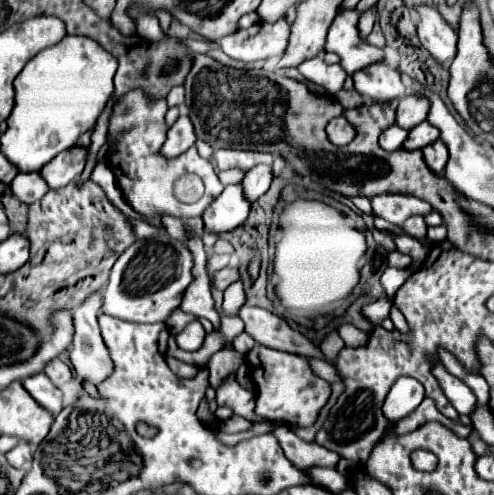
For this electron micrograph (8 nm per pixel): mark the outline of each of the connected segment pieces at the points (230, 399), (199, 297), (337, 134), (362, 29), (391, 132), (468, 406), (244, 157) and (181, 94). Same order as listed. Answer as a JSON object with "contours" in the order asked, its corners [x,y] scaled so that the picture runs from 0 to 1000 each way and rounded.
{"contours":[[[[476,758],[460,762],[451,778],[439,786],[439,818],[443,822],[468,822],[480,838],[504,846],[508,855],[536,855],[545,846],[532,846],[516,834],[516,798],[500,794],[480,770]]],[[[387,475],[383,483],[383,499],[379,499],[395,523],[391,531],[391,568],[379,580],[370,608],[362,616],[362,624],[370,632],[387,632],[399,644],[415,640],[423,644],[435,661],[443,657],[443,632],[431,620],[431,600],[427,600],[427,572],[423,572],[423,556],[415,547],[415,507],[411,507],[411,491],[403,479]]],[[[686,232],[686,236],[678,236],[674,244],[666,244],[662,273],[666,273],[670,289],[678,289],[678,293],[690,297],[690,293],[702,293],[702,289],[719,277],[719,265],[715,265],[711,248]]],[[[751,18],[731,30],[731,38],[727,38],[727,71],[731,75],[743,75],[751,67],[759,38],[763,38],[763,18]]],[[[791,253],[787,261],[779,261],[767,277],[767,293],[779,301],[779,305],[804,305],[812,297],[812,289],[824,281],[824,265],[804,257],[804,253]]],[[[893,733],[881,737],[877,758],[889,766],[889,774],[893,774],[905,806],[917,814],[917,822],[921,822],[929,834],[937,834],[937,838],[962,834],[962,826],[966,826],[966,806],[962,806],[957,790],[953,790],[933,766],[917,762],[913,754],[905,754]]],[[[443,301],[435,305],[435,325],[443,341],[488,341],[504,345],[516,333],[549,333],[553,313],[545,309],[516,309],[516,305],[472,305],[472,301]]],[[[356,174],[352,176],[338,192],[336,204],[340,216],[346,218],[350,214],[364,214],[374,206],[374,180],[372,174]]]]}

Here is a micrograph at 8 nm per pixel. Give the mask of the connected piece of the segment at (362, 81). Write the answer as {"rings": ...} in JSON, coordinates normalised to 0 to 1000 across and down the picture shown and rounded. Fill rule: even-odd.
{"rings":[[[763,127],[735,143],[723,143],[715,152],[715,164],[719,184],[727,184],[739,200],[763,208],[796,208],[820,196],[820,172],[812,164],[812,152],[783,127]]]}

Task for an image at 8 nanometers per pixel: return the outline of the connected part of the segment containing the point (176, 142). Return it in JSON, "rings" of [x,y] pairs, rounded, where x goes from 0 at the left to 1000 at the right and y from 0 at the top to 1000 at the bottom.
{"rings":[[[366,216],[366,232],[362,240],[350,248],[350,257],[342,261],[338,269],[338,285],[330,293],[330,309],[338,317],[354,317],[354,313],[366,313],[370,305],[379,305],[391,289],[395,289],[395,265],[391,265],[391,253],[383,244],[383,232],[379,232],[379,220]]]}

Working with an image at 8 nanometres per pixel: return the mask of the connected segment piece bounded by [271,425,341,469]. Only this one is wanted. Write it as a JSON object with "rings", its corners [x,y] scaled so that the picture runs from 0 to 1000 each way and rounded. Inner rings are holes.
{"rings":[[[561,859],[549,871],[569,907],[577,911],[577,923],[585,923],[585,931],[597,943],[630,943],[630,939],[650,939],[650,943],[682,943],[686,935],[686,919],[678,919],[678,911],[662,911],[658,903],[646,903],[642,895],[621,895],[613,887],[605,887],[589,863],[581,859]]]}

